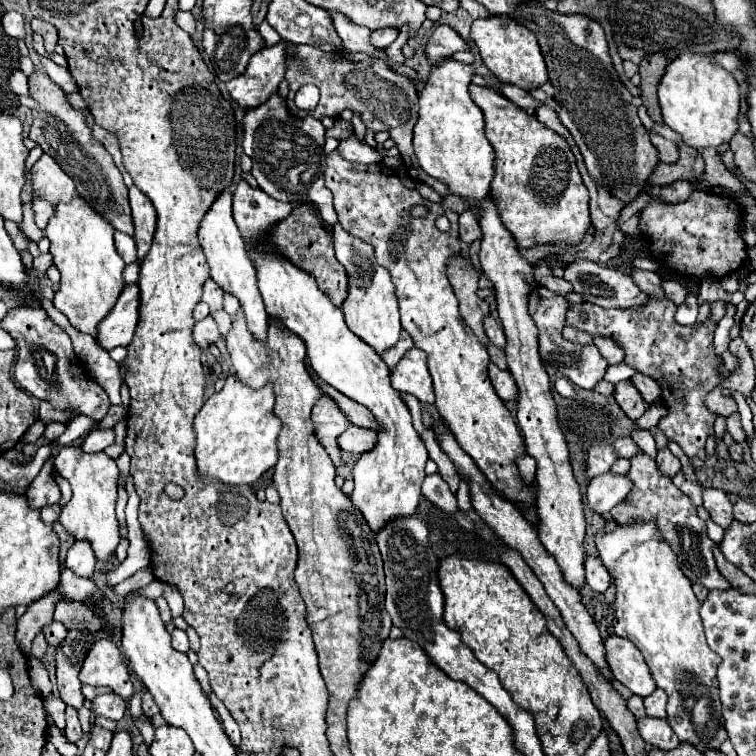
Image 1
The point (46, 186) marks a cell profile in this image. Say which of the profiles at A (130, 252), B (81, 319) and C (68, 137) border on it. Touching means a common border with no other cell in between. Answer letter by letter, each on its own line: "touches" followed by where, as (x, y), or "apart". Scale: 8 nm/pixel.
A: apart
B: touches (66, 202)
C: touches (63, 171)

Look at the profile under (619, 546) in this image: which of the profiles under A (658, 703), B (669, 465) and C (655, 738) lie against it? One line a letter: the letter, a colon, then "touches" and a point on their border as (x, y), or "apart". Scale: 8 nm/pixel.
A: touches (667, 699)
B: apart
C: touches (673, 729)

